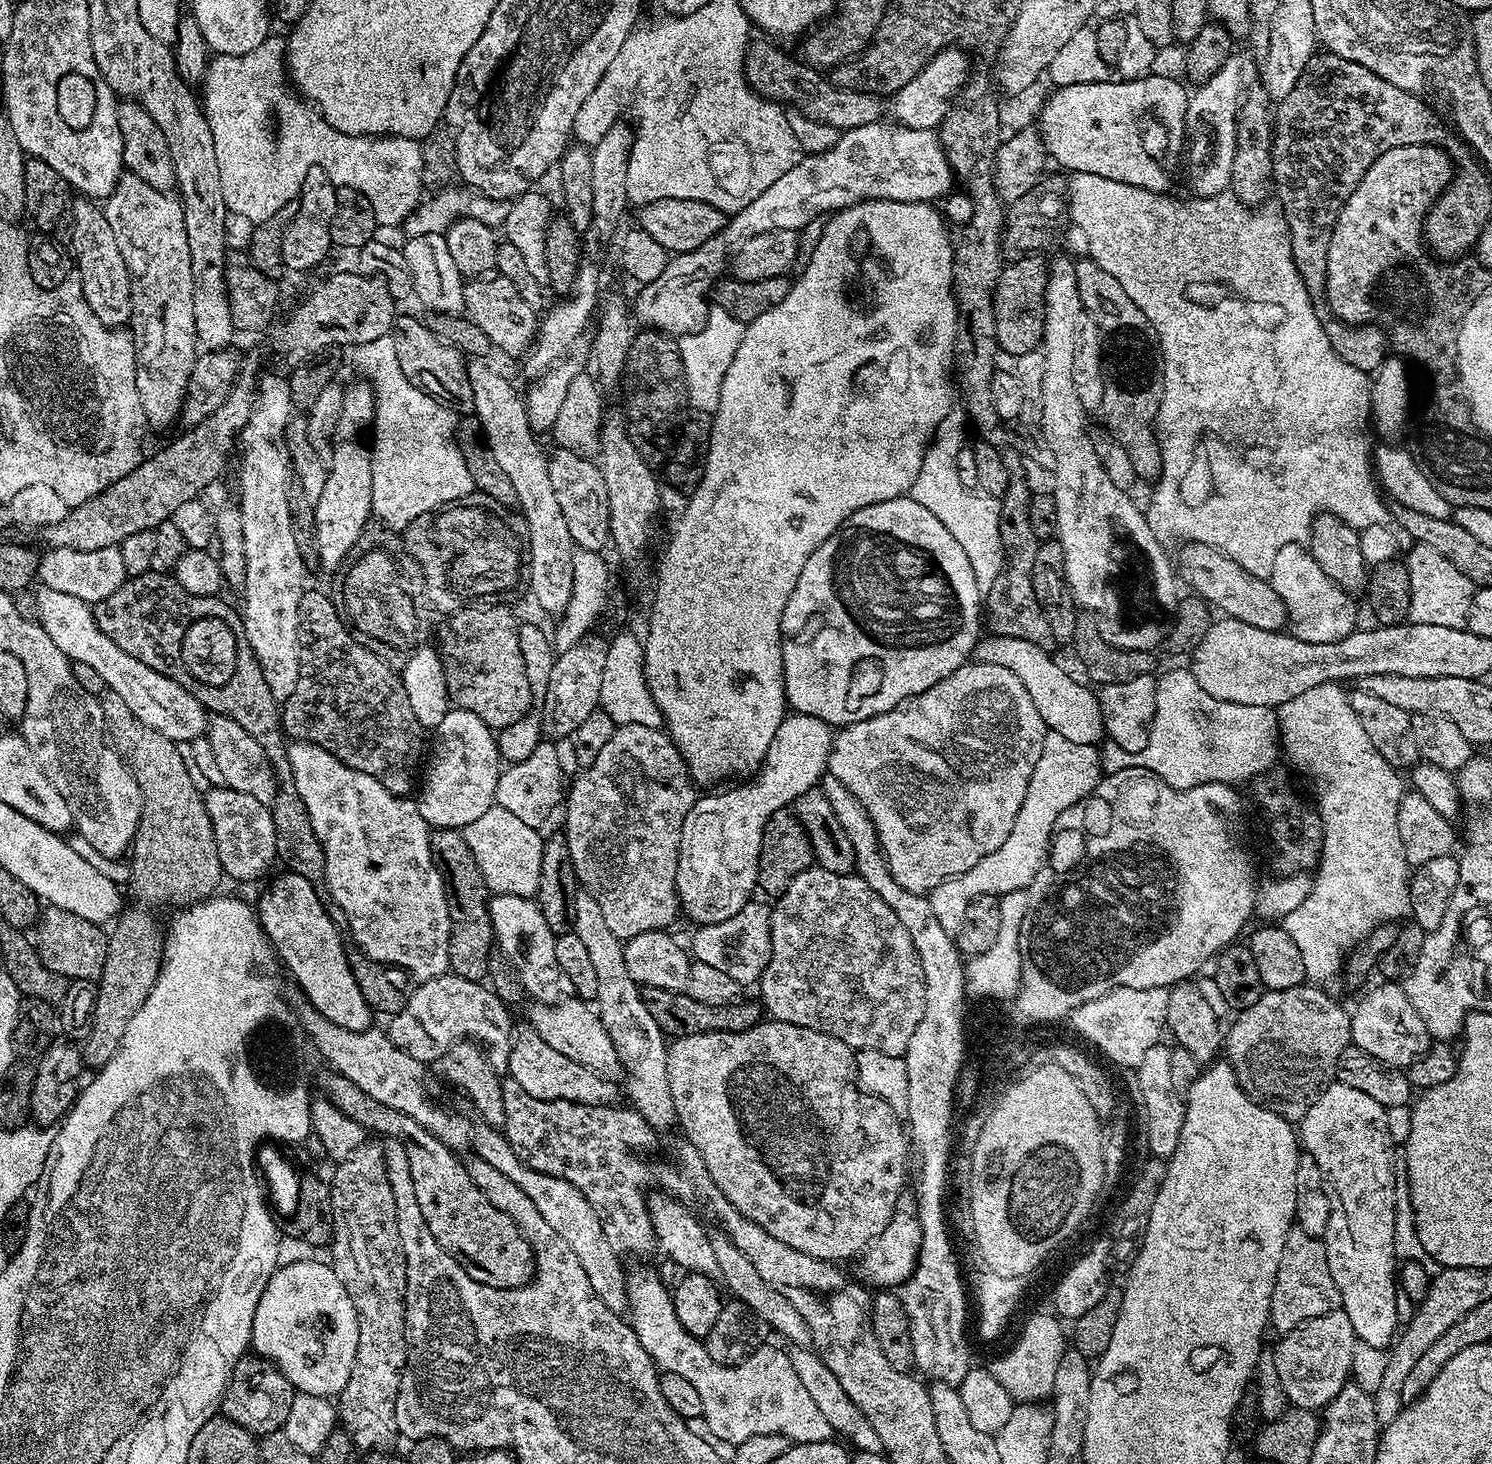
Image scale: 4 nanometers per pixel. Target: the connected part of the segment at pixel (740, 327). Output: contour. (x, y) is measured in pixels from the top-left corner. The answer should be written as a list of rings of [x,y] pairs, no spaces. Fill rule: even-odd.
[[[715,306],[708,309],[708,320],[698,329],[679,337],[680,357],[684,367],[684,381],[688,387],[688,404],[700,412],[715,413],[718,398],[722,394],[722,378],[726,378],[726,370],[730,370],[730,362],[734,362],[734,354],[738,354],[738,346],[742,346],[745,321],[730,318],[726,310]]]

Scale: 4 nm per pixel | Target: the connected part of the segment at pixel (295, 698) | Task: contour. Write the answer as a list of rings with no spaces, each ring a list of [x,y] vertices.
[[[305,590],[302,594],[302,602],[298,602],[298,634],[300,635],[300,677],[294,686],[294,694],[290,694],[290,698],[283,701],[280,709],[280,722],[285,737],[291,738],[296,742],[318,746],[322,750],[334,754],[334,758],[338,758],[346,766],[350,766],[362,774],[370,774],[370,778],[382,782],[382,786],[386,786],[386,790],[390,790],[395,796],[408,796],[409,793],[411,793],[411,788],[413,787],[413,791],[413,789],[417,787],[418,777],[422,772],[422,760],[420,764],[420,755],[422,755],[423,752],[425,755],[426,752],[426,740],[424,744],[426,729],[420,725],[418,718],[414,718],[414,709],[410,707],[410,698],[406,694],[406,686],[404,685],[401,673],[397,671],[393,665],[389,664],[387,660],[383,660],[378,654],[374,654],[370,651],[367,643],[357,639],[352,629],[349,628],[342,617],[340,617],[340,609],[337,601],[333,599],[333,597],[331,600],[324,592]]]

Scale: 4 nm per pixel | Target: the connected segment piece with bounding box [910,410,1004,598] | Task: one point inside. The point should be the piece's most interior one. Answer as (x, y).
(974, 520)

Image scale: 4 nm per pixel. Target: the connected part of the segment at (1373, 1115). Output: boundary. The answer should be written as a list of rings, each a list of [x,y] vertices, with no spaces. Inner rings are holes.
[[[1333,1082],[1325,1088],[1324,1093],[1306,1110],[1306,1114],[1298,1121],[1298,1140],[1302,1145],[1303,1151],[1309,1152],[1318,1162],[1318,1170],[1322,1170],[1322,1182],[1326,1186],[1326,1198],[1330,1198],[1330,1222],[1326,1234],[1322,1238],[1326,1246],[1326,1258],[1330,1262],[1330,1278],[1334,1278],[1334,1286],[1338,1286],[1340,1295],[1340,1308],[1350,1318],[1350,1326],[1354,1326],[1354,1334],[1357,1341],[1368,1346],[1378,1346],[1387,1349],[1395,1341],[1398,1335],[1398,1329],[1401,1327],[1402,1310],[1396,1303],[1396,1294],[1398,1291],[1397,1269],[1398,1257],[1396,1247],[1394,1246],[1394,1214],[1397,1212],[1394,1208],[1394,1186],[1396,1185],[1396,1175],[1392,1165],[1392,1150],[1394,1141],[1388,1137],[1388,1116],[1389,1113],[1381,1104],[1374,1102],[1370,1094],[1362,1094],[1362,1090],[1354,1090],[1354,1086],[1346,1086],[1339,1082]]]

